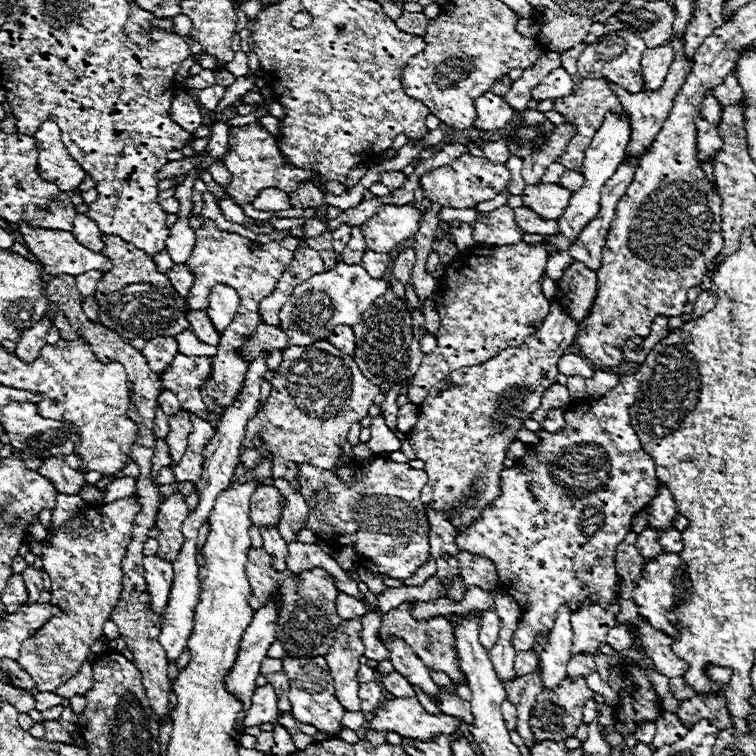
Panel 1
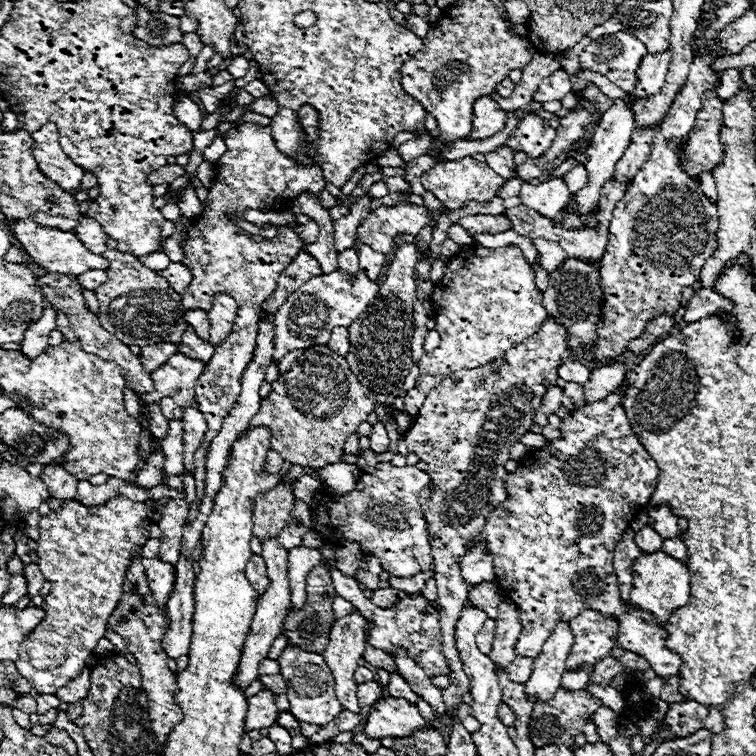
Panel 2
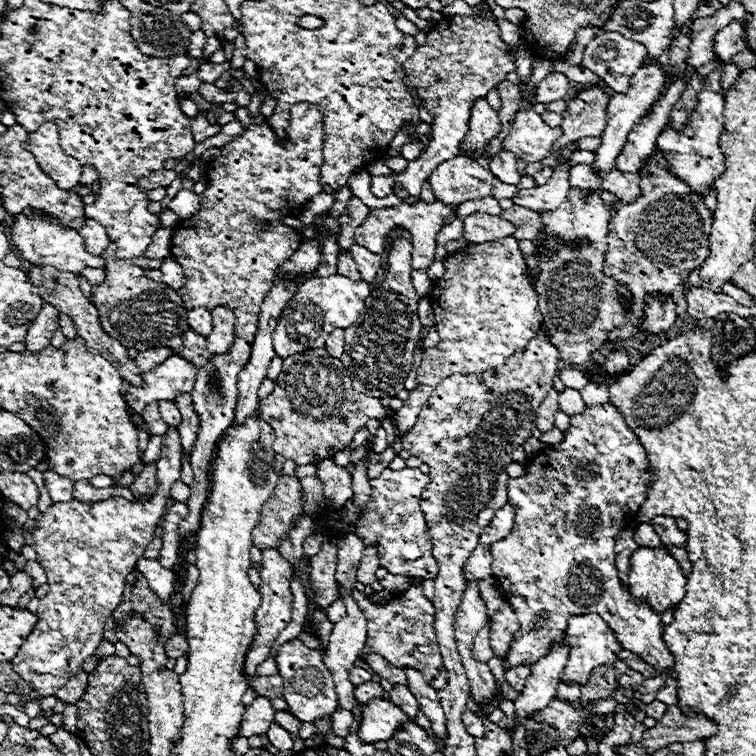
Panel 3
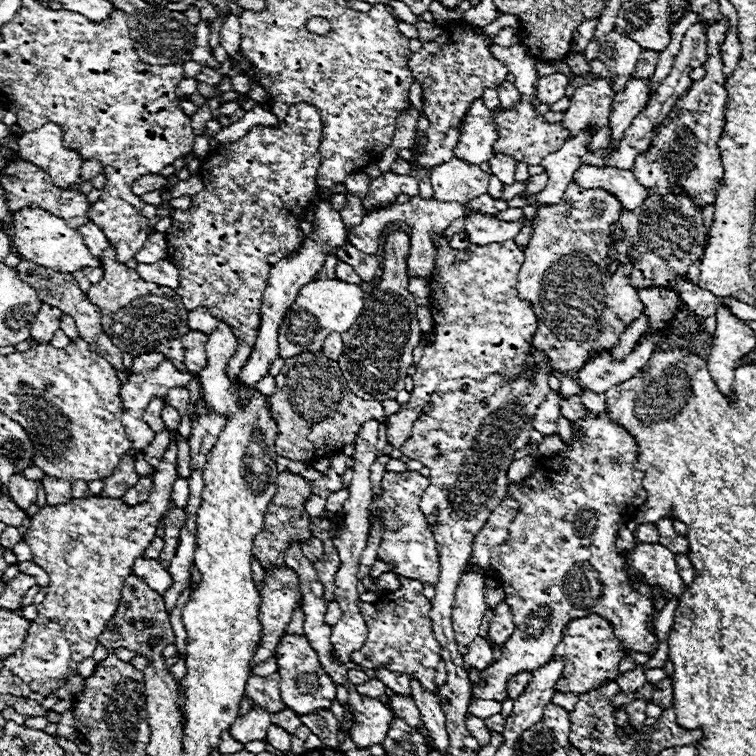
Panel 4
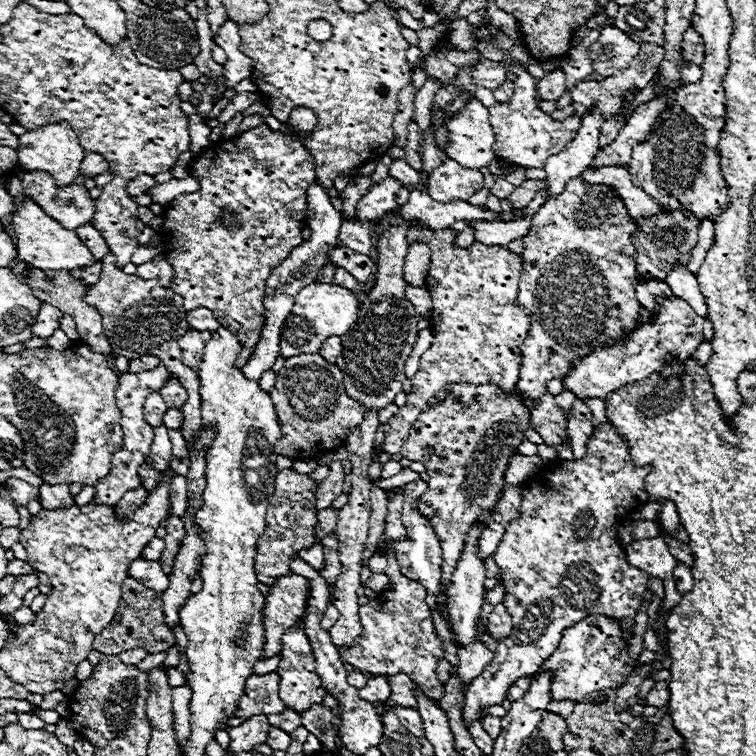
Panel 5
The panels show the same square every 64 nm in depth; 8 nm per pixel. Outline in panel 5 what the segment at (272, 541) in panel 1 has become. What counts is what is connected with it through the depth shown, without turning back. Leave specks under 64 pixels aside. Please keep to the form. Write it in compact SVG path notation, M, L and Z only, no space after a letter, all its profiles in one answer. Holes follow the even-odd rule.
M298 574L284 576L276 580L266 596L266 610L264 610L264 626L266 626L266 642L262 658L270 658L280 654L282 650L282 636L284 632L294 626L306 614L308 606L308 580Z

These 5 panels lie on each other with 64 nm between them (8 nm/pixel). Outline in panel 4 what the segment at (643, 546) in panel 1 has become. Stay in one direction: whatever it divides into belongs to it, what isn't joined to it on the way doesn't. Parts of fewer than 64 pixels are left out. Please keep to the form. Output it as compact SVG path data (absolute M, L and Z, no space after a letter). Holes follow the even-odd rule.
M638 524L634 528L634 538L636 538L636 542L652 544L652 540L658 540L658 530L654 524Z

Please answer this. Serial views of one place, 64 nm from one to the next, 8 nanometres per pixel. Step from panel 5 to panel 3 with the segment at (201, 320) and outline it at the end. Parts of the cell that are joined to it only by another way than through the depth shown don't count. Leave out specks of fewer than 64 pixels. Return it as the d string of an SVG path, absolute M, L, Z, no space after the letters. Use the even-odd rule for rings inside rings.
M194 308L188 312L188 326L202 334L202 336L208 336L212 331L212 316L206 308Z

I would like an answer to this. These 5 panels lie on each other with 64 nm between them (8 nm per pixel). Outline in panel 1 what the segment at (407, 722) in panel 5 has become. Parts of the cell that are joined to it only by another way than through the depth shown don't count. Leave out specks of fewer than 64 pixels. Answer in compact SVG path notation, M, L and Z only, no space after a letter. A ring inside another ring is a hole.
M392 672L388 676L382 676L382 686L390 694L394 694L396 698L400 698L400 696L416 696L414 690L412 690L412 686L408 684L408 680L404 680L404 676L400 676L398 672Z

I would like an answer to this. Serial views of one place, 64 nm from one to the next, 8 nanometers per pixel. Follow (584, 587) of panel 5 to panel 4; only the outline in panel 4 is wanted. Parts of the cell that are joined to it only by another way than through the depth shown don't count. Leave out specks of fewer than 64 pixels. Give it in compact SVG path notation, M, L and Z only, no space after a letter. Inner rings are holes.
M588 412L588 418L578 422L578 430L584 432L584 440L574 438L572 448L564 448L558 456L552 456L552 460L540 458L536 472L530 478L510 484L508 488L508 492L520 502L520 510L508 528L508 540L492 550L490 562L500 586L504 588L504 602L510 606L516 630L502 644L500 660L482 670L482 684L472 684L470 696L476 700L502 702L508 698L508 680L518 672L534 672L546 664L554 656L554 650L562 640L562 630L568 622L588 614L608 618L608 622L616 628L616 638L626 650L648 654L656 652L658 640L646 626L652 612L650 588L640 576L632 580L626 558L616 548L616 530L620 530L620 526L626 524L634 510L646 500L646 490L642 488L644 470L634 468L638 454L636 440L612 422L608 414L596 418Z

